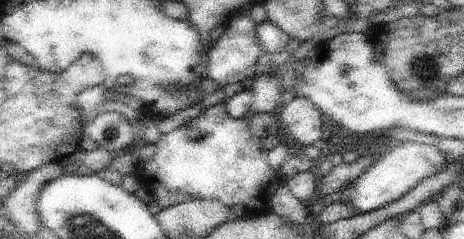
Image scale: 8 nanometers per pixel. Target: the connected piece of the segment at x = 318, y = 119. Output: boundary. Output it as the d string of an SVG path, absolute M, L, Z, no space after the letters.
M302 96L295 97L278 113L282 113L280 123L283 127L283 136L296 147L322 144L324 116L312 100L306 100Z

